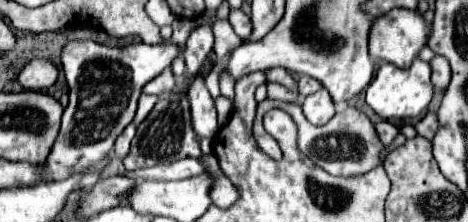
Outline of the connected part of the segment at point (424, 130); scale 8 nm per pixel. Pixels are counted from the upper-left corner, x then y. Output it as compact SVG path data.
M427 114L421 122L415 124L415 130L419 136L427 138L427 140L433 140L435 132L437 132L437 114Z

